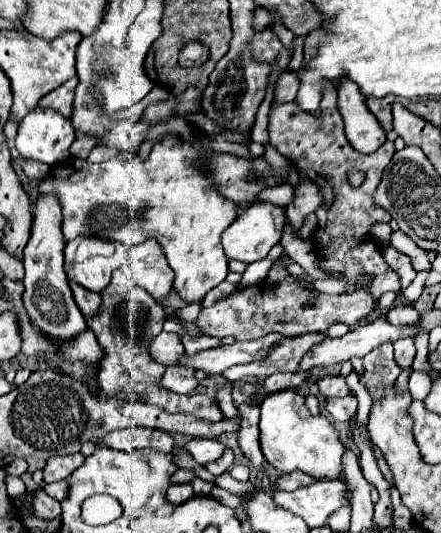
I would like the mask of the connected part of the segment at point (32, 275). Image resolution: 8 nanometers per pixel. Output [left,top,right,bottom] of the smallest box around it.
[23,194,85,340]

